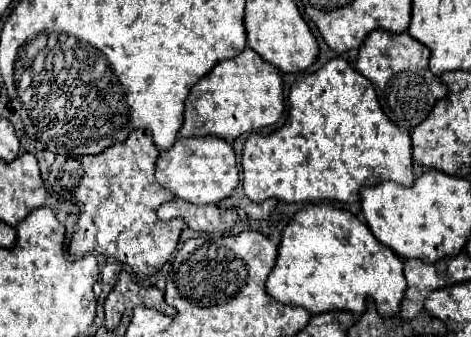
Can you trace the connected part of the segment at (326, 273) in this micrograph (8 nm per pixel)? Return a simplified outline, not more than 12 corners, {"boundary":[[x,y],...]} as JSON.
{"boundary":[[309,205],[267,293],[313,315],[395,317],[403,261],[367,225]]}

